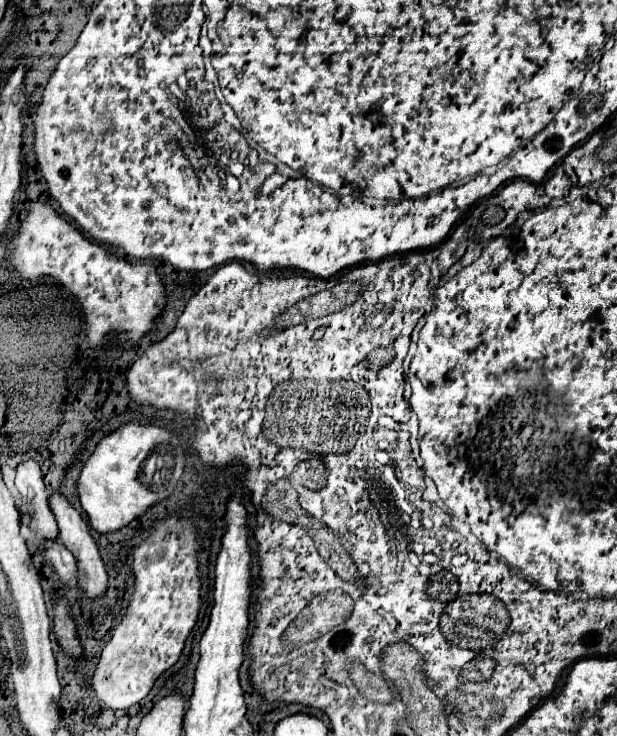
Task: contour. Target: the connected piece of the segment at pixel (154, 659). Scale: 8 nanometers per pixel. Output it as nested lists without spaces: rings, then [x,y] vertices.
[[[175,515],[165,518],[143,544],[139,544],[133,550],[133,574],[135,574],[135,592],[131,596],[129,608],[125,610],[125,618],[121,624],[113,630],[113,638],[105,646],[95,670],[89,676],[89,684],[97,698],[107,706],[107,708],[129,708],[139,702],[139,698],[145,698],[155,682],[167,668],[171,668],[183,650],[185,638],[189,636],[193,624],[197,622],[199,614],[199,578],[197,578],[197,536],[193,528],[185,530],[182,533],[185,520],[188,518],[179,518]]]

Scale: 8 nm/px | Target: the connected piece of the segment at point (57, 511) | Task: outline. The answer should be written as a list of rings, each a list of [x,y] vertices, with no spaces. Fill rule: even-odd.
[[[53,492],[49,496],[49,506],[51,506],[51,512],[55,514],[57,518],[57,526],[59,526],[59,540],[73,552],[73,556],[77,558],[77,564],[79,564],[79,584],[81,588],[87,592],[89,598],[99,598],[103,596],[105,588],[107,588],[107,572],[105,572],[105,566],[103,566],[103,560],[99,556],[99,548],[95,544],[95,540],[91,538],[91,532],[83,520],[83,516],[73,508],[73,504],[61,494],[61,492]]]

